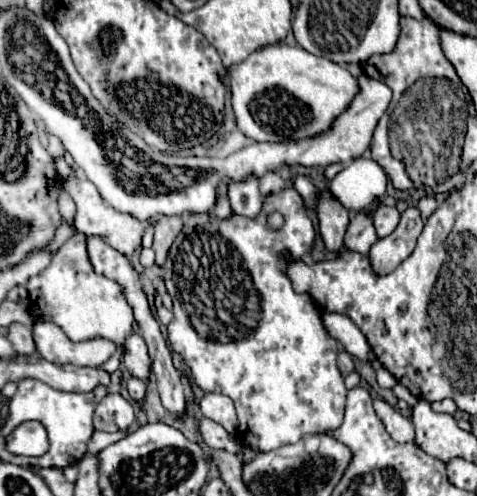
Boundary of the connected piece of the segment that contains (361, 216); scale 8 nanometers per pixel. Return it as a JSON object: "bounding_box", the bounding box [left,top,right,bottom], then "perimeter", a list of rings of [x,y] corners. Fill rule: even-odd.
{"bounding_box":[345,197,395,253],"perimeter":[[[391,197],[385,199],[375,199],[369,209],[357,211],[353,213],[349,227],[347,227],[347,235],[345,235],[345,249],[349,251],[357,251],[357,253],[367,253],[371,249],[371,245],[379,239],[373,227],[373,211],[377,211],[379,205],[393,205],[395,201]]]}

